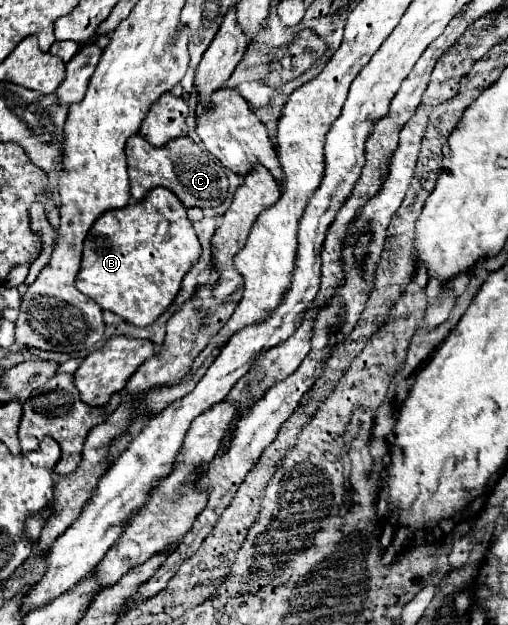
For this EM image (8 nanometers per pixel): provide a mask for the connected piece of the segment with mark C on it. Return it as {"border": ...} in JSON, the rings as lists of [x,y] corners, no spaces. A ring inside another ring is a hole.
{"border":[[[132,136],[126,142],[128,174],[130,174],[130,192],[136,200],[142,200],[152,188],[164,186],[172,190],[186,208],[214,208],[224,202],[228,190],[228,178],[224,166],[212,154],[204,152],[190,138],[176,138],[162,148],[150,146],[142,136]]]}

